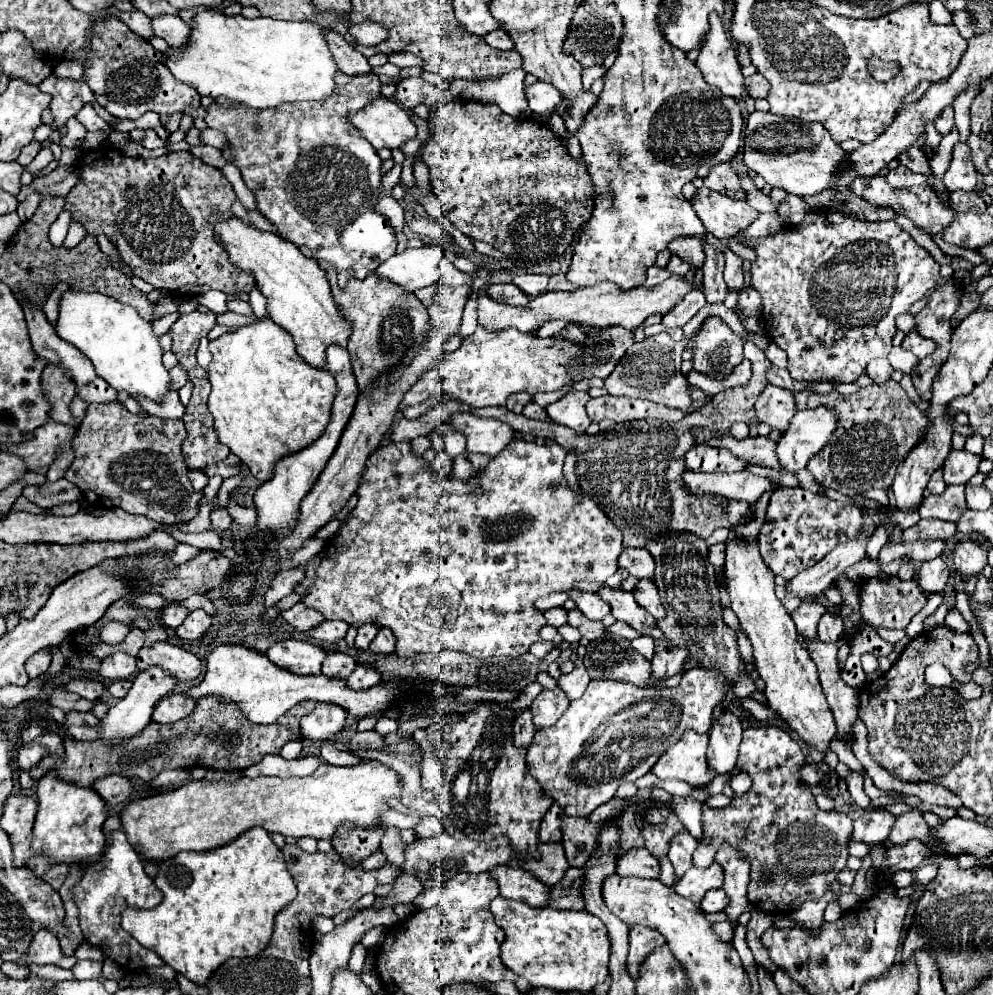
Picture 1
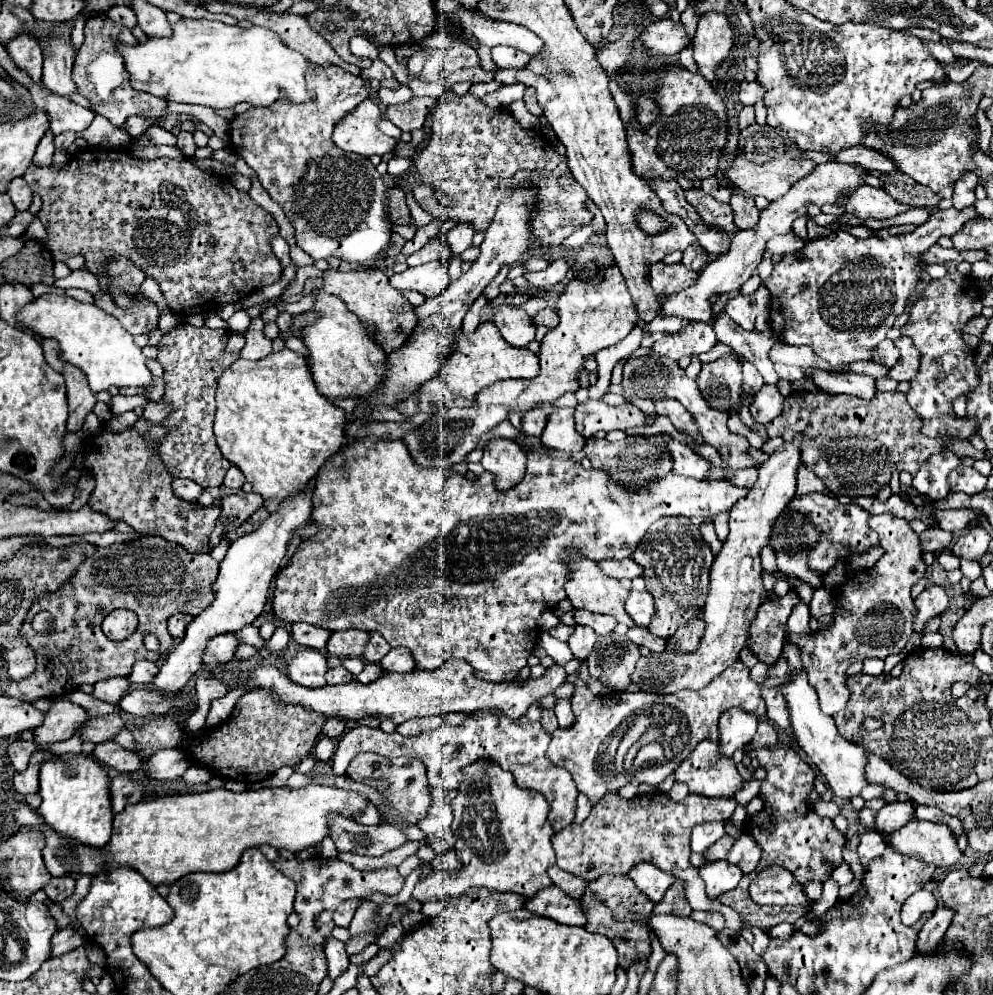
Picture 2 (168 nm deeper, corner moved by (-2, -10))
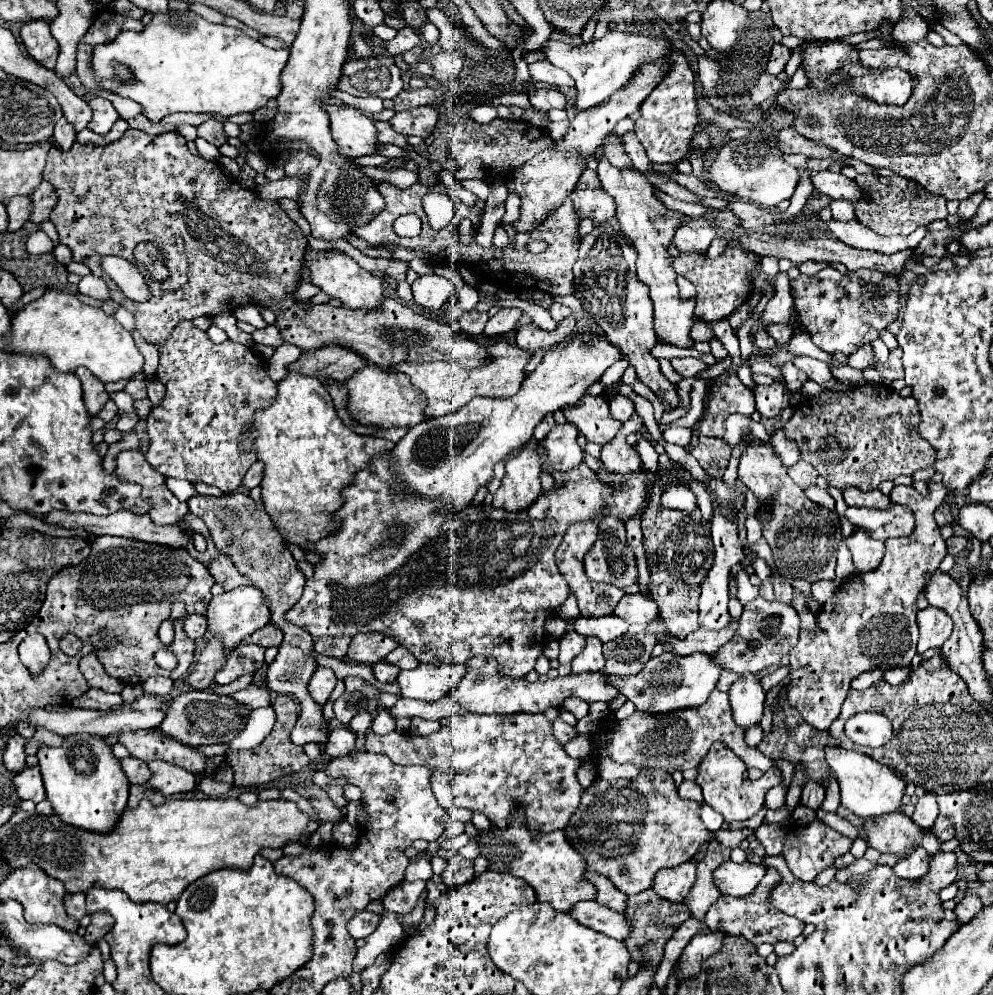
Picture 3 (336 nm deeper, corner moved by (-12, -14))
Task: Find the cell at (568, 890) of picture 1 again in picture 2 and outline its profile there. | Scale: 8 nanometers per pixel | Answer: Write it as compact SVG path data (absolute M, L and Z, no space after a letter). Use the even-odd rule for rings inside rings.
M607 874L597 882L589 882L587 894L581 900L581 904L589 916L589 922L585 928L607 936L615 944L619 952L619 966L629 968L631 964L649 958L651 944L649 944L649 932L647 932L647 916L651 914L655 904L635 886L635 882L629 876ZM637 914L641 914L643 918L635 918Z

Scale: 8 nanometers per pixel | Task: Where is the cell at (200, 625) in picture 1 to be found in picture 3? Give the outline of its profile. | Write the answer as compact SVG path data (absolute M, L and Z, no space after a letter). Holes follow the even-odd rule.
M239 644L227 658L225 666L215 674L217 684L229 684L235 678L261 670L265 662L265 648L257 644Z

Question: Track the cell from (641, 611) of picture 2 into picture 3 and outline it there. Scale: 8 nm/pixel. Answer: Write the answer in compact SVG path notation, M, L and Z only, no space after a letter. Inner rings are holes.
M635 592L635 594L625 594L619 600L613 614L623 618L629 624L649 624L649 622L657 620L659 610L657 610L657 604L653 602L653 598L649 598L641 592Z

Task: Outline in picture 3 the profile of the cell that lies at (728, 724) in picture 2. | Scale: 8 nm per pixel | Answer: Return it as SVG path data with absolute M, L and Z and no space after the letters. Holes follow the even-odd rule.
M745 674L729 688L729 702L733 708L733 718L743 730L759 726L765 706L765 690L759 684L759 676Z

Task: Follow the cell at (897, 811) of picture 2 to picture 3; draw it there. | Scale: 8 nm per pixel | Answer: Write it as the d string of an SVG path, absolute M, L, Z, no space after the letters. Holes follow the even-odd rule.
M927 792L927 794L923 794L923 796L917 800L917 806L915 806L915 812L913 812L911 820L913 820L919 828L931 828L937 816L939 816L939 808L937 808L935 796L933 796L931 792Z

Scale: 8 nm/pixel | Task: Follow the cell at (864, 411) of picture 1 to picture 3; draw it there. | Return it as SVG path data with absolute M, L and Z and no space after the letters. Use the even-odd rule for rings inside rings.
M861 384L853 386L847 394L821 392L813 398L801 398L793 408L793 416L781 426L787 440L793 440L801 448L801 458L815 466L829 486L845 490L855 486L859 490L877 490L883 480L895 480L901 474L911 476L915 470L933 466L935 450L919 434L919 410L915 398L903 398L885 384Z

